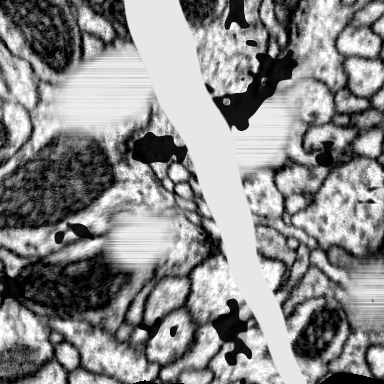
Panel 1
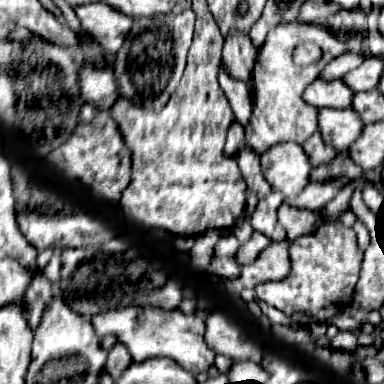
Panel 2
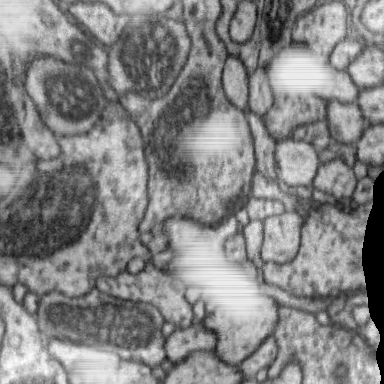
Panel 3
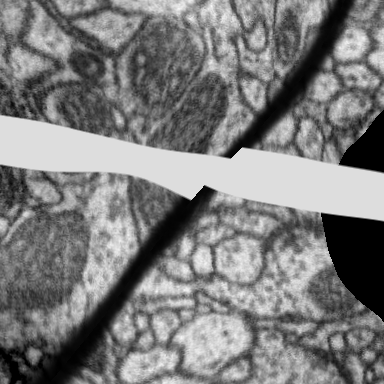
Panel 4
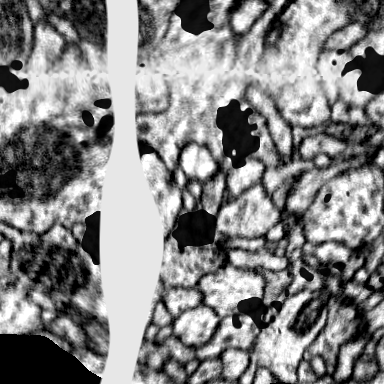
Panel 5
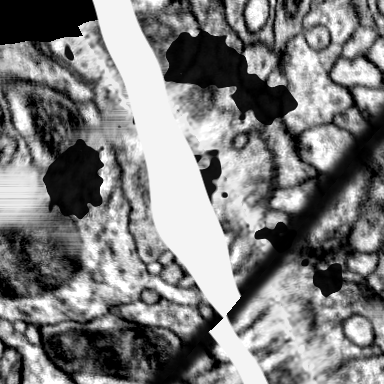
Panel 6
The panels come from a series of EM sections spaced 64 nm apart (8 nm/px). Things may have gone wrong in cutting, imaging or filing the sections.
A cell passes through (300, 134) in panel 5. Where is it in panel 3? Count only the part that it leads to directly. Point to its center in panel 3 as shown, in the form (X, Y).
(257, 209)

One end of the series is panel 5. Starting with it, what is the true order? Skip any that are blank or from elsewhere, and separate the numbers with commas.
5, 1, 2, 6, 3, 4

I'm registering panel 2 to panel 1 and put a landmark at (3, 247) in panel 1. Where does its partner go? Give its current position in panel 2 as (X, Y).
(58, 243)

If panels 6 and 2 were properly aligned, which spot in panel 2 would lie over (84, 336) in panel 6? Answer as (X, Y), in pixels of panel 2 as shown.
(109, 257)

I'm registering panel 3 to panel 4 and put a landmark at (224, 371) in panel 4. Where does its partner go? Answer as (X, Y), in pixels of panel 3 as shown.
(261, 354)

